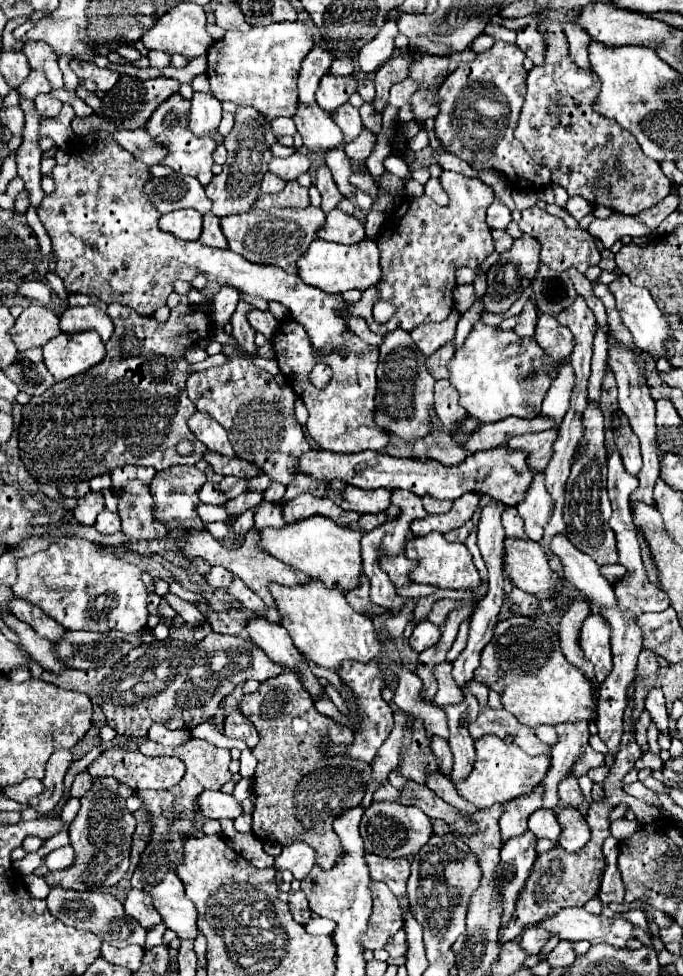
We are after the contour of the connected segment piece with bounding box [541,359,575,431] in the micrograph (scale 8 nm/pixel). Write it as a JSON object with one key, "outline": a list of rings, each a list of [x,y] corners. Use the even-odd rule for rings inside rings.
{"outline":[[[563,361],[557,367],[557,373],[551,381],[551,387],[543,399],[543,407],[541,407],[541,415],[545,415],[547,419],[553,419],[555,427],[553,431],[559,431],[559,425],[565,417],[565,413],[569,411],[569,399],[573,393],[573,385],[575,385],[575,373],[573,373],[573,365],[571,361]]]}

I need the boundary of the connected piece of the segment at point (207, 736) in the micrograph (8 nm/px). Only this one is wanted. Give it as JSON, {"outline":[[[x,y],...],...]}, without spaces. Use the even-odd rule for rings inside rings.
{"outline":[[[209,722],[202,723],[190,730],[192,737],[210,742],[211,744],[225,749],[247,749],[247,744],[240,739],[232,739],[217,731],[214,725]]]}

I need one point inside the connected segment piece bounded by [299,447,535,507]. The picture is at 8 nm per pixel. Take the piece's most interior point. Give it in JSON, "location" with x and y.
{"location":[502,473]}

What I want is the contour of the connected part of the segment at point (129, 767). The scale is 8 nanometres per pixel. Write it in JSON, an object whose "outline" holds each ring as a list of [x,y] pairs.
{"outline":[[[111,747],[89,765],[89,773],[91,773],[91,777],[115,777],[135,791],[139,791],[139,789],[169,789],[181,781],[183,773],[185,773],[185,765],[177,757],[145,757],[145,755],[141,755],[141,751]]]}

